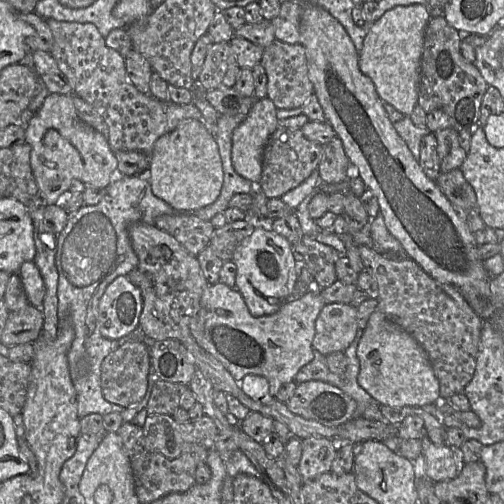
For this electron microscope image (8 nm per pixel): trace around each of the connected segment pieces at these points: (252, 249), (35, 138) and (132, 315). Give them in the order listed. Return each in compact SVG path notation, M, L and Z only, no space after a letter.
M269 223L255 225L253 233L235 249L232 261L237 269L235 288L242 295L252 316L274 314L290 300L297 281L294 249L290 240L270 229Z
M48 94L28 124L26 143L31 146L31 169L40 196L47 205L56 204L59 197L69 190L73 180L80 180L88 187L107 188L112 182L112 174L118 173L118 162L108 139L78 117L72 97L66 94Z
M118 276L105 289L99 305L99 329L103 337L118 340L139 328L143 301L140 289L127 276Z

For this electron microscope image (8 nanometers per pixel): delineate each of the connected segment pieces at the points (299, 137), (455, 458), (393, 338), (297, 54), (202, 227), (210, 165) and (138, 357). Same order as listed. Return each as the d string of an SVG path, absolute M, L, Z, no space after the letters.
M278 127L267 141L262 155L259 189L267 198L280 198L304 182L318 167L323 146L309 140L301 129Z
M426 435L422 437L422 440L422 453L414 463L430 481L450 480L461 472L465 463L459 448L446 444L436 445Z
M379 310L371 314L363 330L357 356L360 362L357 381L380 405L422 407L436 404L440 398L438 380L422 347Z
M275 39L264 48L261 64L268 78L267 97L273 101L277 109L302 108L314 93L314 86L309 79L306 52L302 44L288 44Z
M193 213L161 215L154 226L167 232L194 257L206 248L215 230L210 221L205 221Z
M185 120L173 131L162 135L150 155L150 184L153 194L176 212L194 212L216 201L223 184L223 166L215 137L202 120Z
M127 341L105 357L101 364L101 389L104 398L127 409L146 394L151 371L150 346L144 341Z

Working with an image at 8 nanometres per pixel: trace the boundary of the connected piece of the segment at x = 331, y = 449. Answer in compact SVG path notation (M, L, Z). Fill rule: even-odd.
M309 437L301 439L302 453L298 473L302 483L331 471L335 459L337 443L325 437Z

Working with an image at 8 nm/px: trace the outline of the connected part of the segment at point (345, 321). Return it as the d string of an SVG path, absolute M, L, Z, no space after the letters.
M325 304L315 322L313 349L325 356L344 351L359 329L356 314L357 308L350 304Z

